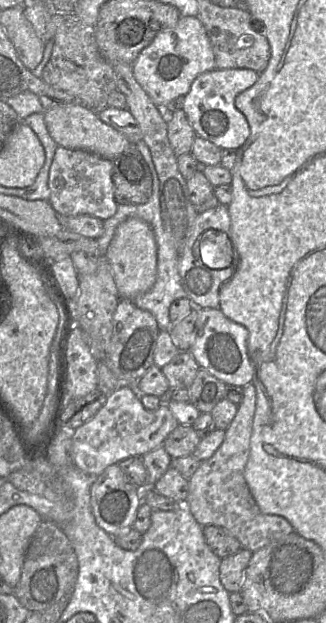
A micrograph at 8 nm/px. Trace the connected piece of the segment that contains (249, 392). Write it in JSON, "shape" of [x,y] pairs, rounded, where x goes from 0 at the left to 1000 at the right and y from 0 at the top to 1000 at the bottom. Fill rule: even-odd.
{"shape":[[[764,615],[748,620],[745,631],[748,637],[730,653],[727,665],[690,692],[687,708],[641,737],[613,742],[607,753],[580,769],[580,793],[567,812],[617,844],[656,843],[687,848],[730,865],[742,875],[742,881],[782,886],[819,876],[834,868],[902,854],[902,848],[887,836],[865,828],[807,825],[785,809],[752,770],[748,754],[767,730],[767,709],[785,658],[785,624],[779,616]]]}

